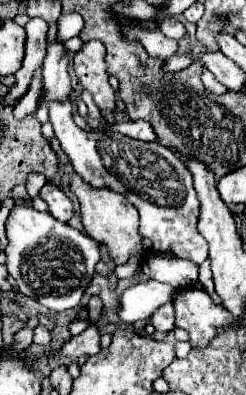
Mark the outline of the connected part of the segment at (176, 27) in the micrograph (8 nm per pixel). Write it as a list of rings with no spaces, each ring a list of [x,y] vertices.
[[[160,18],[158,28],[164,32],[164,36],[176,38],[176,40],[180,40],[186,34],[186,28],[182,26],[182,22],[178,18]]]

